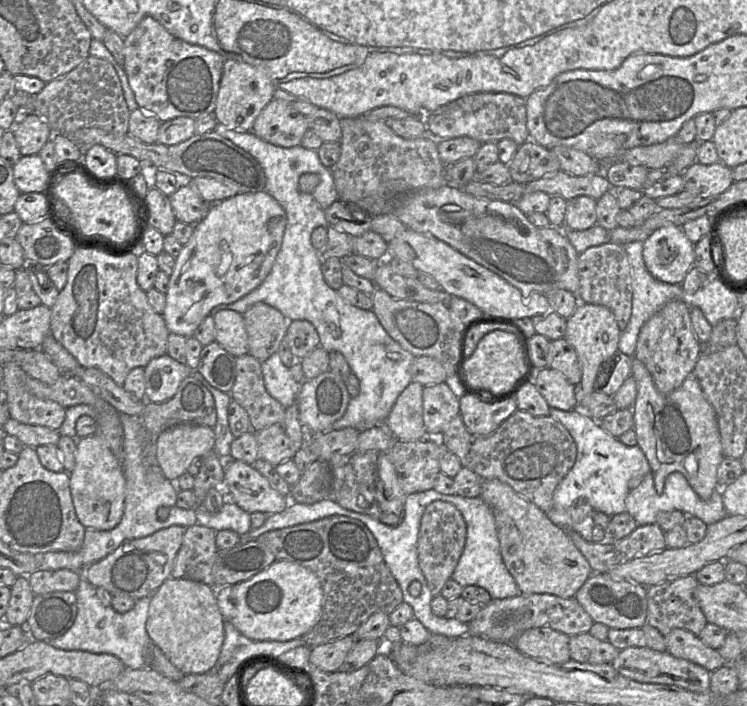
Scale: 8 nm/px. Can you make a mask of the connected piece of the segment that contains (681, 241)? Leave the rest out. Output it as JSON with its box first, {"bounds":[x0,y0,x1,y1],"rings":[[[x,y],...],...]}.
{"bounds":[643,227,694,285],"rings":[[[661,227],[643,242],[643,259],[654,278],[680,285],[694,266],[694,244],[681,227]]]}

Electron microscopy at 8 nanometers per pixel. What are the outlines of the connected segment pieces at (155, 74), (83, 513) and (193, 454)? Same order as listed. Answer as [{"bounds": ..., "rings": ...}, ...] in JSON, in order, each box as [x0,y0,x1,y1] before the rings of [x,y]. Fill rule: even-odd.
[{"bounds":[123,16,225,122],"rings":[[[150,16],[143,18],[124,38],[124,54],[123,69],[140,109],[154,115],[161,122],[182,116],[197,119],[214,114],[225,61],[221,54],[175,37]]]},{"bounds":[69,433,126,530],"rings":[[[97,433],[76,439],[75,468],[69,474],[76,515],[88,529],[111,530],[122,519],[126,497],[126,480],[119,459]]]},{"bounds":[154,424,215,482],"rings":[[[179,424],[154,437],[155,456],[164,477],[176,482],[194,459],[214,451],[215,432],[208,426]]]}]

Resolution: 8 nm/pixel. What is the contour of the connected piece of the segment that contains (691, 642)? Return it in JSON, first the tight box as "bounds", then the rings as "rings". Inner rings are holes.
{"bounds":[665,629,726,672],"rings":[[[673,629],[665,636],[666,651],[676,658],[698,664],[710,672],[726,663],[718,650],[707,646],[699,636],[684,629]]]}

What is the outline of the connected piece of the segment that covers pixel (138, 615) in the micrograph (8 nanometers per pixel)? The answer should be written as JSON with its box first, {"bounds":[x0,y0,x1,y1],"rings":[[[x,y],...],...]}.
{"bounds":[47,578,152,668],"rings":[[[81,578],[75,595],[78,610],[73,625],[63,635],[47,642],[56,649],[112,654],[119,658],[127,668],[144,668],[145,647],[152,642],[146,631],[151,597],[140,598],[136,600],[131,610],[118,613],[111,606],[104,606],[101,603],[96,595],[96,587],[86,578]]]}

